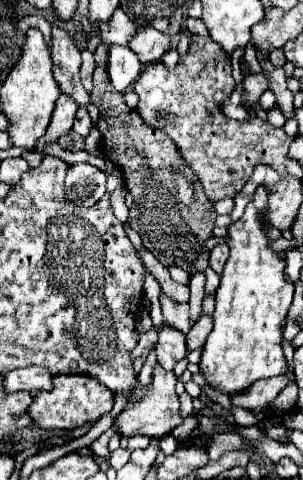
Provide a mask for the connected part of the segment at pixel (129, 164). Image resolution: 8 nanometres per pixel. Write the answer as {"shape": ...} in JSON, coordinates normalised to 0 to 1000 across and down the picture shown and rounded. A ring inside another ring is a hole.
{"shape":[[[330,92],[310,108],[317,146],[310,146],[310,188],[297,196],[297,213],[317,217],[330,233],[350,242],[350,250],[323,258],[330,275],[343,279],[337,317],[383,350],[396,350],[409,367],[409,383],[422,400],[442,408],[442,429],[429,433],[422,463],[436,479],[449,479],[469,492],[475,517],[495,521],[541,554],[581,550],[620,563],[620,571],[680,563],[686,529],[673,529],[673,500],[700,492],[706,458],[719,446],[706,429],[686,421],[660,375],[601,333],[561,283],[495,267],[469,250],[469,242],[455,242],[449,229],[429,229],[416,221],[409,196],[376,188],[350,150],[350,117],[356,117],[356,92]],[[568,354],[594,354],[614,367],[614,375],[640,388],[634,429],[607,429],[594,425],[594,417],[581,417],[574,375],[561,367]]]}

